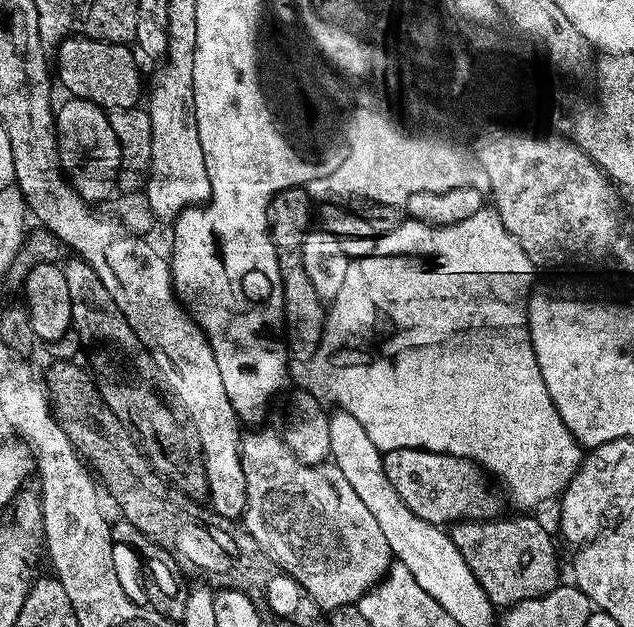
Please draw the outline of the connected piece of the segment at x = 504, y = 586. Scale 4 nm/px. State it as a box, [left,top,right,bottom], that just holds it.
[465,518,559,610]

